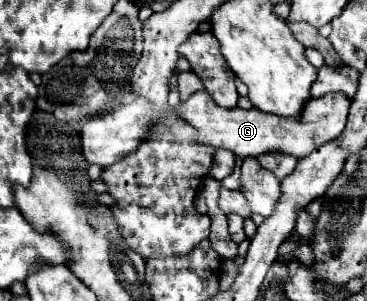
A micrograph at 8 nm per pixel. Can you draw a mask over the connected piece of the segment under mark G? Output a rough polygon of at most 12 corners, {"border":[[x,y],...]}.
{"border":[[207,91],[179,107],[193,143],[237,159],[295,159],[337,139],[351,99],[311,99],[301,119],[223,109]]}

